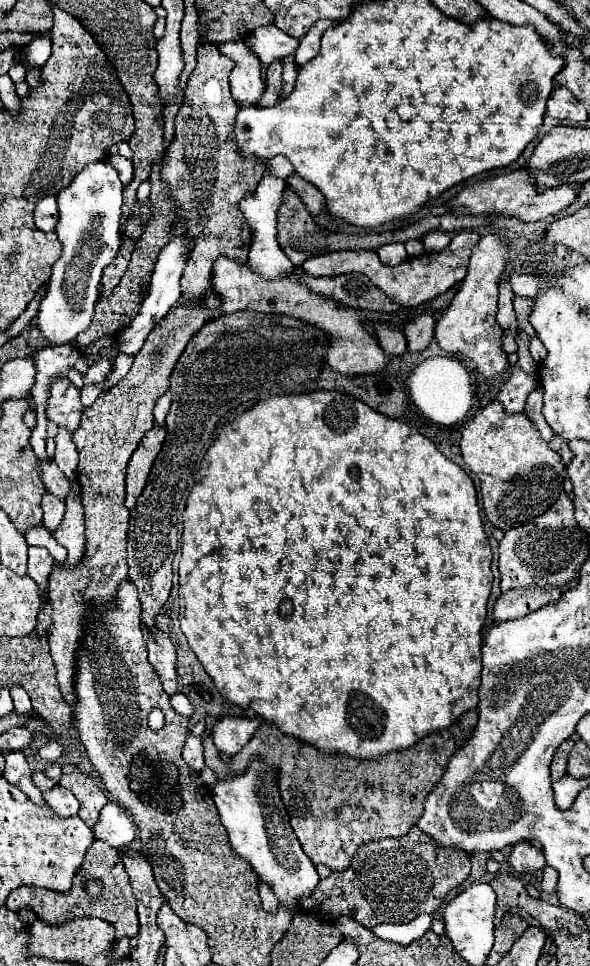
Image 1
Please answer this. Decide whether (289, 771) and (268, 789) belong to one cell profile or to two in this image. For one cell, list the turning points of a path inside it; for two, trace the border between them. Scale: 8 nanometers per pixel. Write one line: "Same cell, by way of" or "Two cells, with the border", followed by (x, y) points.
Two cells, with the border (232, 775), (233, 773), (242, 773), (255, 755), (261, 757), (266, 764), (279, 769), (280, 794), (288, 811), (290, 823)

